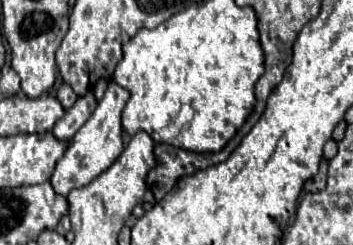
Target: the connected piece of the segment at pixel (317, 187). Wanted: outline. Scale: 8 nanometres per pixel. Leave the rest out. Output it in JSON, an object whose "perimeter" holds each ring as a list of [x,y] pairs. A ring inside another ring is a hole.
{"perimeter":[[[322,159],[320,161],[320,171],[312,179],[306,181],[304,191],[322,191],[324,183],[326,183],[326,175],[328,175],[328,159]]]}

